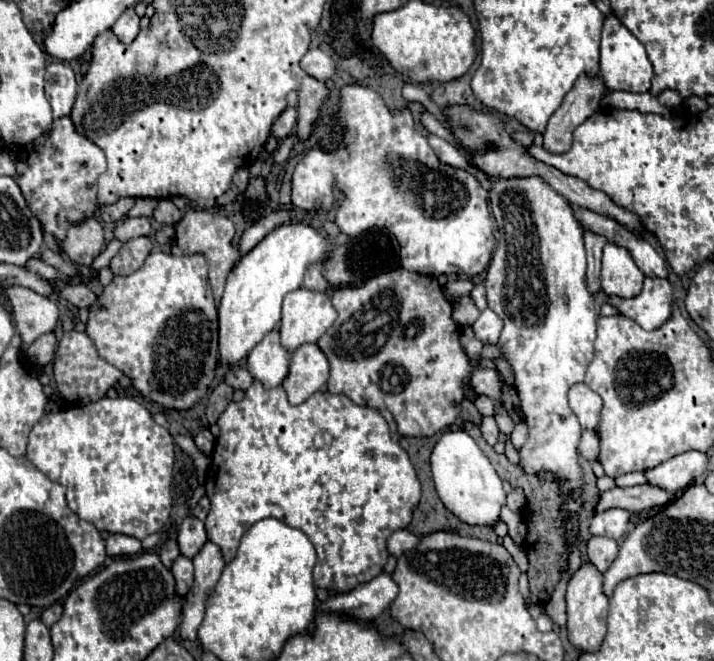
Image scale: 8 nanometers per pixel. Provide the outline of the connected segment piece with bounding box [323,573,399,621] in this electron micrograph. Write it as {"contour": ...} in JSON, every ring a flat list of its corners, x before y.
{"contour":[[391,573,377,575,371,583,363,583,363,587,357,587,355,591,347,595,335,595,329,601,323,603,323,609,345,613,349,617,371,621,377,615,381,615,397,597,399,587]]}

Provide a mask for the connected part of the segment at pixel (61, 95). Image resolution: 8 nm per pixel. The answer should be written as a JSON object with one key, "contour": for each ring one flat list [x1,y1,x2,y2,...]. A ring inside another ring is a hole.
{"contour":[[53,62,46,67,45,95,53,107,53,119,67,117,77,95,75,71,65,62]]}

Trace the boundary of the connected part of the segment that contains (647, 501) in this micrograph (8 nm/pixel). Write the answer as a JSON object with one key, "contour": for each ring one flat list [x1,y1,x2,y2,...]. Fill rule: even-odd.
{"contour":[[637,485,637,487,623,487,623,489,615,487,611,491,601,493,595,513,607,511,613,507,621,507,627,511,643,511,655,505,667,505,669,501,671,501,669,493,651,485]]}

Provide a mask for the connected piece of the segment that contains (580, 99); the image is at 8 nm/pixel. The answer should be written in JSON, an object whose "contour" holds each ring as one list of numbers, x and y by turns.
{"contour":[[581,75,565,95,561,107,551,115,543,133,543,147,551,153,567,153,573,143,575,127,599,109,601,99,607,93,609,89,599,75]]}

